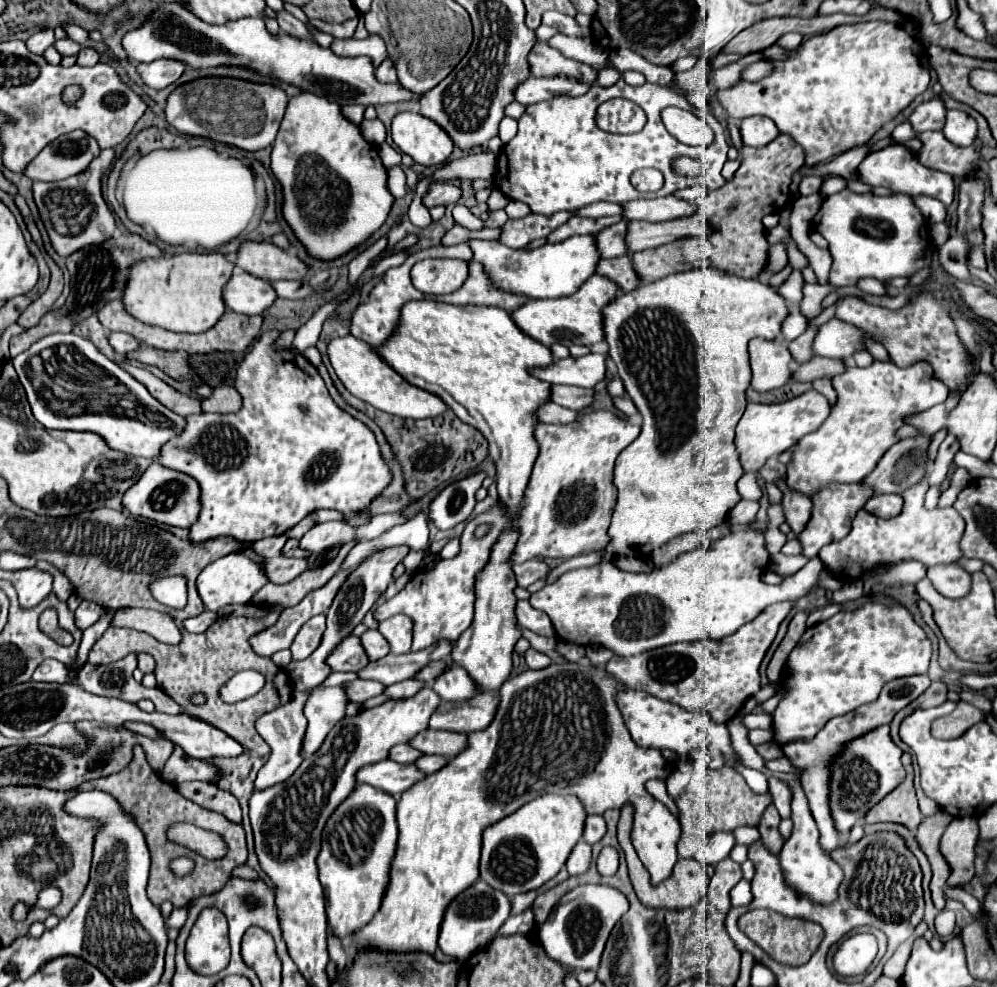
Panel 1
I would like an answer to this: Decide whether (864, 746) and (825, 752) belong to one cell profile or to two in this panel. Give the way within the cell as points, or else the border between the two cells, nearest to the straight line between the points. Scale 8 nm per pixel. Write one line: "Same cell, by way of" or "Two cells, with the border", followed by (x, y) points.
Two cells, with the border (831, 779), (832, 766), (840, 758), (846, 744), (858, 739), (858, 736), (866, 735), (866, 732), (883, 726)

